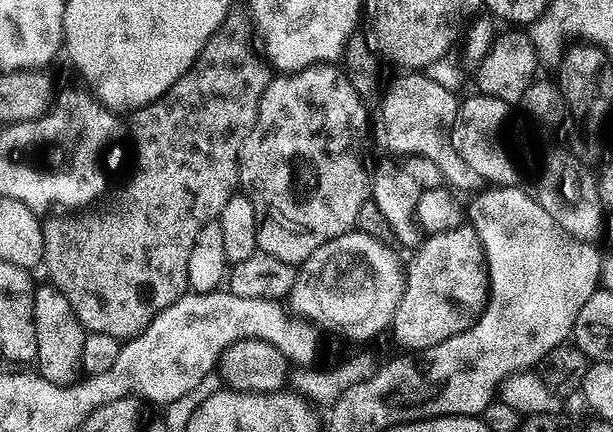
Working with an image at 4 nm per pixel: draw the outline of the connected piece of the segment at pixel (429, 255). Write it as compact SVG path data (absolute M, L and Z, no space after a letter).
M469 223L461 224L453 231L430 234L412 253L415 254L411 262L408 260L405 265L403 294L389 326L389 333L395 336L396 343L403 351L437 347L437 343L445 343L445 339L453 339L453 335L468 329L483 314L489 292L487 260L477 239L477 231Z

